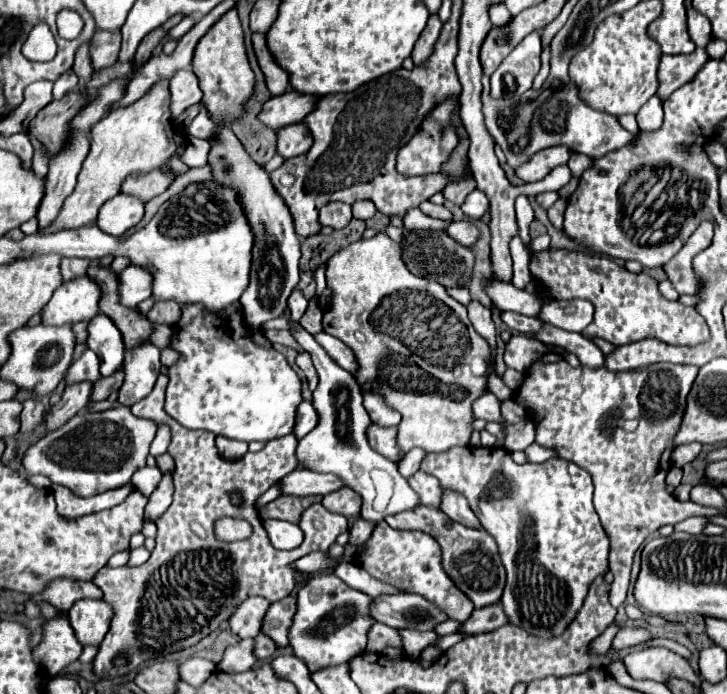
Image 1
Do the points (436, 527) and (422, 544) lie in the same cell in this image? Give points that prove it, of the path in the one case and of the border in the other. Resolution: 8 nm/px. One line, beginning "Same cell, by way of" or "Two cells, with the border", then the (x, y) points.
Two cells, with the border (385, 521), (392, 528), (397, 528), (401, 531), (422, 531), (432, 536), (440, 545), (441, 563), (444, 565), (444, 570), (457, 587)

